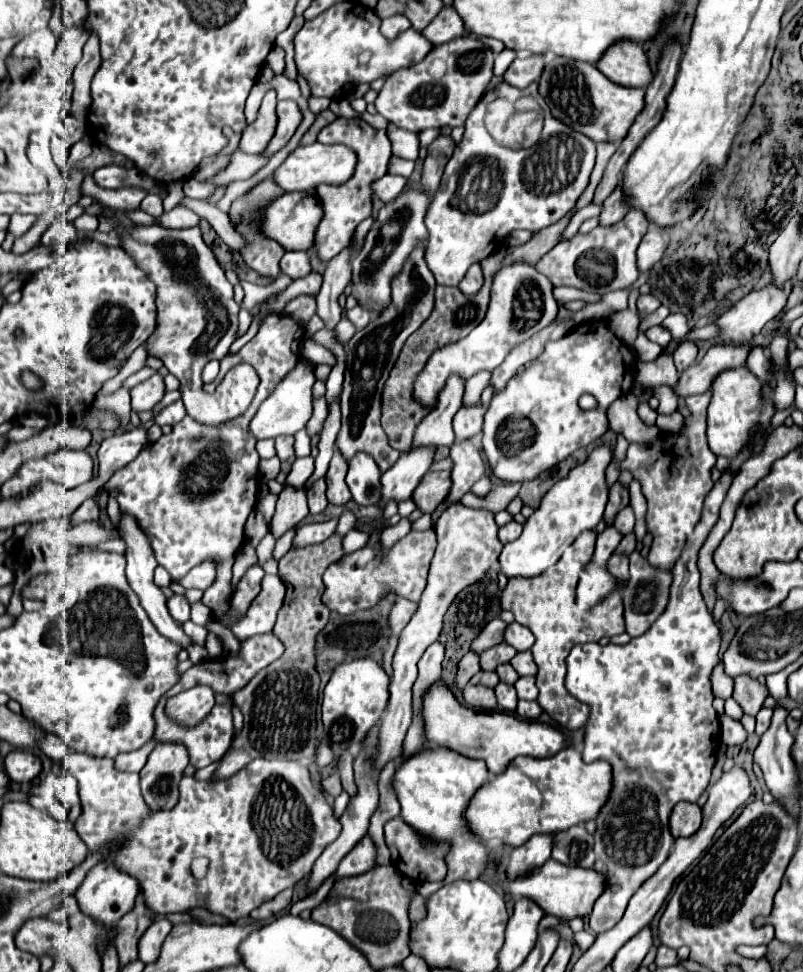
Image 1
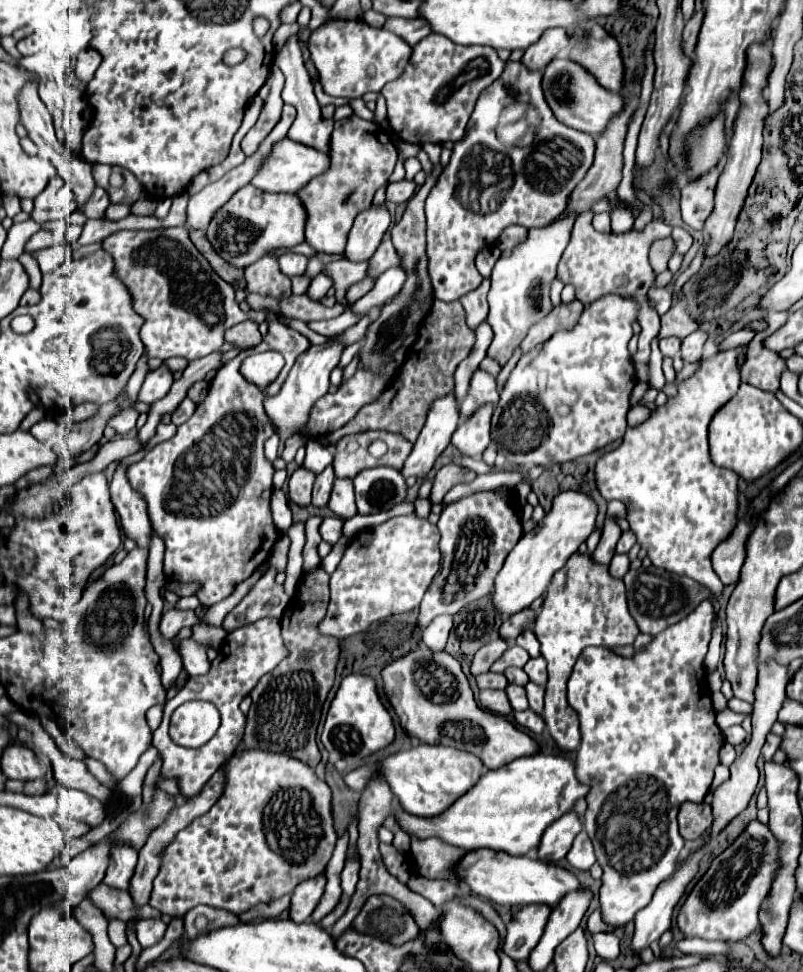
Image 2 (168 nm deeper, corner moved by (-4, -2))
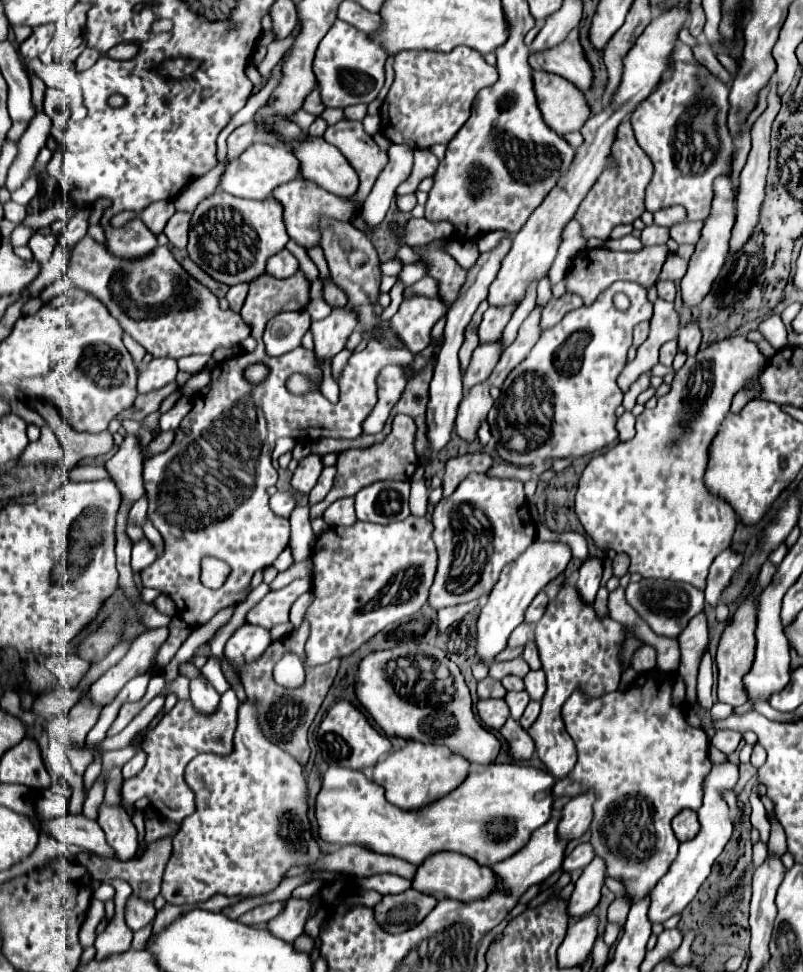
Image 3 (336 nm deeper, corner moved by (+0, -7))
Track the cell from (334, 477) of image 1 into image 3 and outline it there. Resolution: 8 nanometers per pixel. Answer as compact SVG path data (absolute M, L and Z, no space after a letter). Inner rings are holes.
M345 497L335 501L325 513L323 519L329 527L337 527L337 525L353 525L357 521L355 511L353 511L353 497Z

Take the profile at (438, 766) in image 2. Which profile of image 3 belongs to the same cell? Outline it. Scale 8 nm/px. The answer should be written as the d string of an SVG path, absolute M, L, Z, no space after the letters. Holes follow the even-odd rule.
M407 741L405 747L387 755L373 767L373 781L385 789L389 803L401 809L419 809L425 803L433 803L435 799L457 789L465 781L469 765L471 763L465 757L451 753L447 747Z

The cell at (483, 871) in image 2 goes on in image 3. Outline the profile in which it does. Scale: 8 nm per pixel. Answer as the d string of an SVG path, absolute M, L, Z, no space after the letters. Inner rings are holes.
M439 851L437 855L429 855L425 863L421 863L415 871L415 877L411 881L411 887L435 897L437 901L441 899L457 899L457 901L473 901L487 897L495 887L499 885L499 879L493 875L489 867L481 867L477 861L467 859L465 855L455 855L455 853L445 853Z

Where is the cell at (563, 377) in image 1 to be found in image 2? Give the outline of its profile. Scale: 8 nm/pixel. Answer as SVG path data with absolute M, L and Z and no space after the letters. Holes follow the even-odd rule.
M609 294L609 296L603 296L595 302L591 302L589 306L585 306L577 326L569 332L555 332L547 342L543 342L541 346L537 346L535 350L531 350L529 354L525 354L517 366L513 368L505 388L501 390L501 398L499 398L499 404L493 412L493 420L491 420L491 440L495 444L499 444L499 452L505 454L507 462L513 464L513 466L519 466L519 468L527 468L527 466L543 466L547 468L549 464L555 466L555 464L563 464L563 462L569 462L569 460L575 460L579 456L585 456L585 454L591 454L603 446L607 446L609 442L617 440L617 438L623 438L625 430L627 430L627 412L631 408L629 404L629 396L631 396L631 390L635 386L635 366L633 366L633 360L629 356L629 350L627 350L627 342L631 340L633 336L633 328L631 328L631 322L635 322L637 318L637 304L633 298L621 298L621 296L615 296L615 294Z

